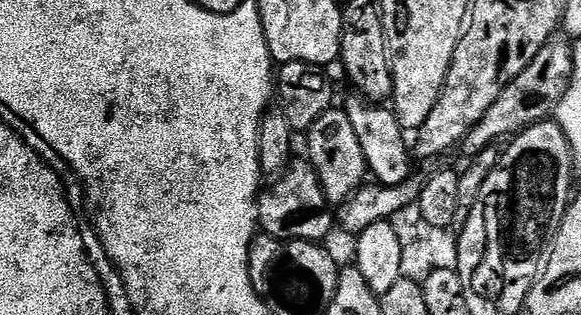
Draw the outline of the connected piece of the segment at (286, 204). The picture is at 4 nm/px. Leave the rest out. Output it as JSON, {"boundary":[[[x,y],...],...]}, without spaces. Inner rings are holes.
{"boundary":[[[291,161],[281,175],[273,179],[271,190],[263,189],[258,195],[258,225],[261,233],[270,234],[283,243],[310,241],[325,243],[330,229],[336,226],[336,218],[329,214],[326,193],[309,161]]]}

